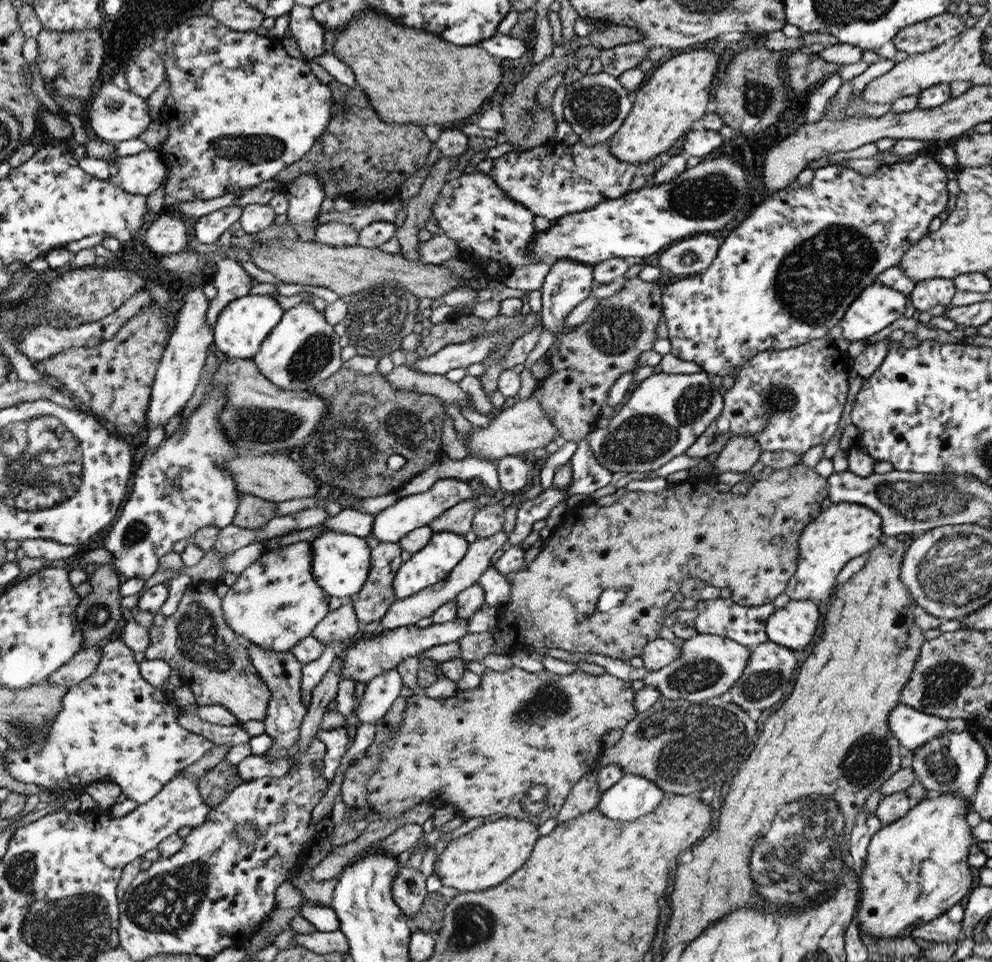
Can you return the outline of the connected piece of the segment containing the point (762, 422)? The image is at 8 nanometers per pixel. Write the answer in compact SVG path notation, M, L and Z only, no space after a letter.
M828 336L787 350L766 350L750 358L734 375L734 385L725 390L722 414L714 418L712 424L686 450L686 456L706 459L710 454L719 454L726 446L726 442L738 434L752 436L764 452L784 450L784 452L794 452L798 456L814 446L827 444L838 431L838 424L848 400L850 359L851 356L847 354L845 348L839 347L837 342L830 340Z

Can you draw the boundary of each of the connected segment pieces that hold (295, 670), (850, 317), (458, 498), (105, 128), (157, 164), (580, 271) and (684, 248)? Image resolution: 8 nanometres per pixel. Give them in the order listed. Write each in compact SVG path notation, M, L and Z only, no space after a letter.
M244 642L252 655L253 664L257 667L258 673L266 680L272 691L269 710L264 718L265 733L274 739L274 744L265 752L268 760L286 757L299 735L300 724L307 713L306 706L302 704L300 698L301 679L304 678L304 664L302 664L291 651L274 651L274 649L264 649L264 647L252 643Z
M882 283L866 286L840 319L843 339L864 341L903 316L906 296Z
M452 477L438 480L426 492L400 497L396 503L381 510L378 514L375 514L374 530L372 530L372 536L367 539L368 543L370 544L370 541L373 542L371 545L375 545L379 542L398 543L400 538L408 534L408 532L430 524L430 522L436 520L442 512L446 512L448 508L452 508L452 506L456 506L459 502L464 502L467 501L468 498L474 497L474 492L467 481Z
M110 81L103 83L103 86L99 87L98 95L85 105L83 120L91 137L102 138L110 143L118 144L126 140L138 139L153 122L146 99L132 92L121 90Z
M144 149L138 154L113 158L117 182L129 194L148 197L168 177L168 164L159 150Z
M570 259L556 260L552 262L550 272L544 279L544 284L540 289L541 292L541 311L542 326L550 330L555 336L560 334L566 326L564 319L568 313L586 300L591 294L594 285L593 266L578 261L570 261Z
M698 234L670 246L660 254L660 268L670 270L678 278L694 277L708 266L718 254L720 242L712 234Z

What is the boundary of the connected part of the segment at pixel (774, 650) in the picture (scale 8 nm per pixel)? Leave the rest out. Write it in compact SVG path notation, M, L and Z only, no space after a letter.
M770 640L763 645L751 648L750 662L744 668L742 680L736 682L728 691L732 695L732 703L742 707L746 712L754 708L767 710L782 698L782 694L788 689L794 677L796 668L798 668L798 658L796 658L795 650L777 645Z

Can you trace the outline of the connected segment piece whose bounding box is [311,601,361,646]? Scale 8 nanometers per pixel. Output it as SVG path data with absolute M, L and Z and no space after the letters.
M344 601L338 610L330 611L318 623L311 635L320 642L342 646L358 636L360 626L355 607L349 601Z

